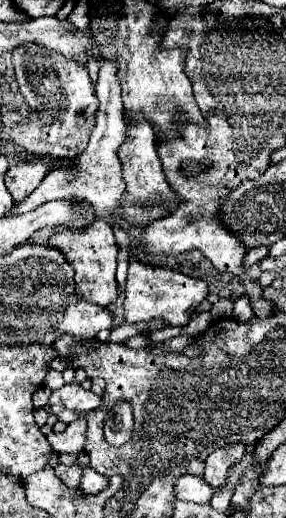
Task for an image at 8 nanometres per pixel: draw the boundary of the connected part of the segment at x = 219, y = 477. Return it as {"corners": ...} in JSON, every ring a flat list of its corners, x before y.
{"corners":[[229,444,227,448,219,448,215,450,207,460,205,460,205,474,203,478,215,488,215,492,225,484,227,472,229,468,239,462,245,454,245,446,243,444]]}

